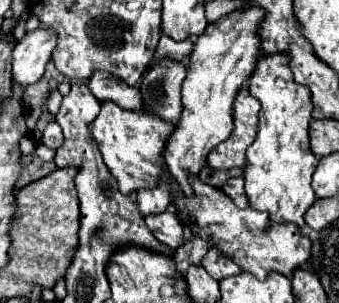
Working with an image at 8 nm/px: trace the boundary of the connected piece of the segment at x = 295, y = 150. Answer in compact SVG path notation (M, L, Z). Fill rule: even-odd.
M287 52L263 54L249 78L249 92L261 102L259 132L251 148L247 148L247 168L243 172L245 192L255 210L269 212L275 224L293 222L299 228L305 224L303 216L315 202L311 176L319 164L309 146L309 124L313 120L313 100L307 86L293 80Z

